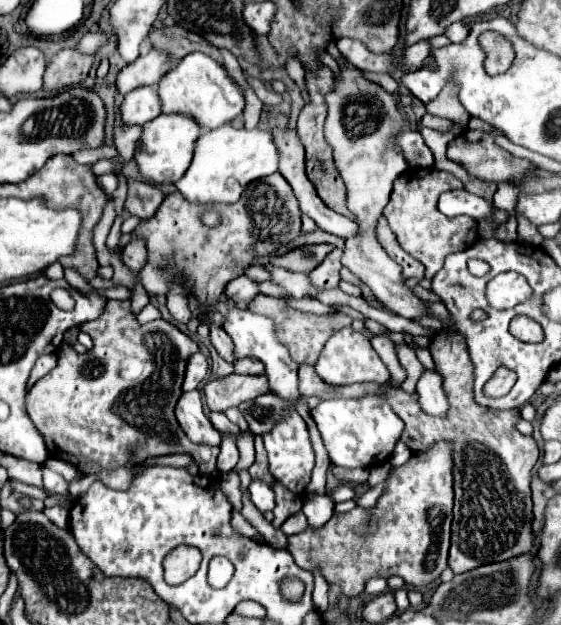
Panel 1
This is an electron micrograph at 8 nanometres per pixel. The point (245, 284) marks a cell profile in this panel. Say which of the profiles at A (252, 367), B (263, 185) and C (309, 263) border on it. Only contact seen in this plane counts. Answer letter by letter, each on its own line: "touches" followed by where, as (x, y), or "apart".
A: apart
B: touches (229, 282)
C: apart

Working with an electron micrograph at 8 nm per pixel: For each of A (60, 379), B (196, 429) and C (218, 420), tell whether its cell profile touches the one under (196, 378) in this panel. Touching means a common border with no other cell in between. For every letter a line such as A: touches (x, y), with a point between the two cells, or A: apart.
A: touches (186, 368)
B: touches (191, 390)
C: apart

